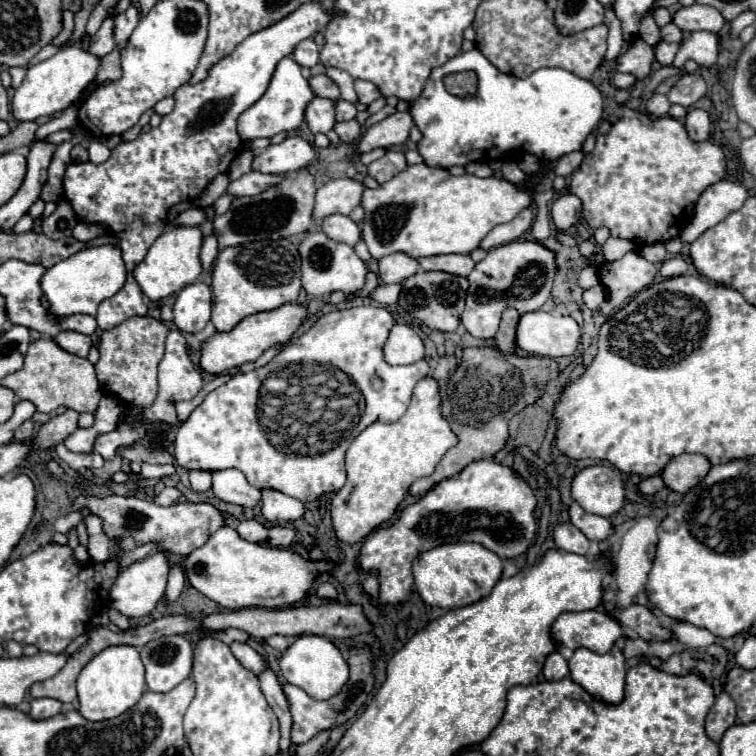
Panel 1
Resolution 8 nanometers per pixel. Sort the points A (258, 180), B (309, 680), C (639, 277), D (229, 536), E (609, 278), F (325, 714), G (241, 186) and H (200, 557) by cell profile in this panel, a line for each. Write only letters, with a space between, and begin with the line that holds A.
A G
B
C E
D H
F

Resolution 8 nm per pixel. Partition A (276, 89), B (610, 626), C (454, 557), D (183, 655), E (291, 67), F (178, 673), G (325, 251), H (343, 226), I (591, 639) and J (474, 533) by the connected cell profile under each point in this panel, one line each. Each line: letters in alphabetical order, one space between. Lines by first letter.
A E
B I
C
D F
G
H
J

